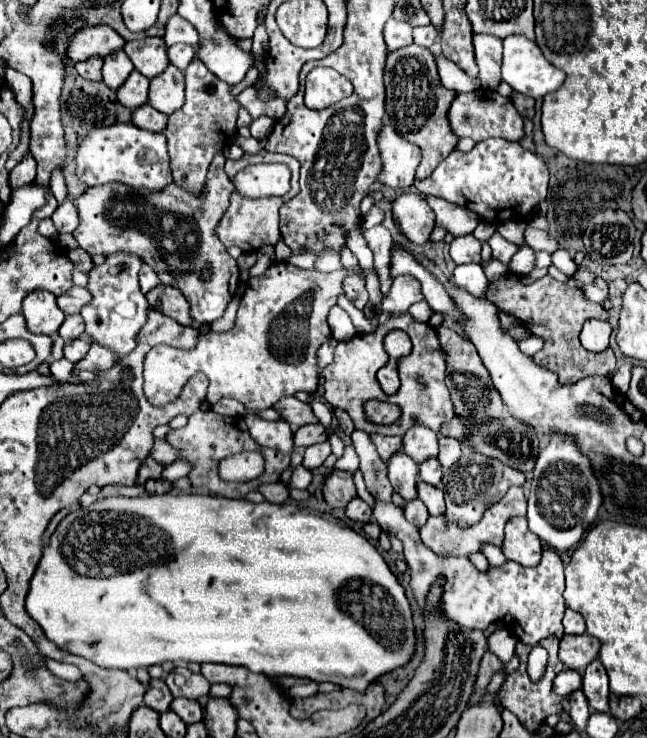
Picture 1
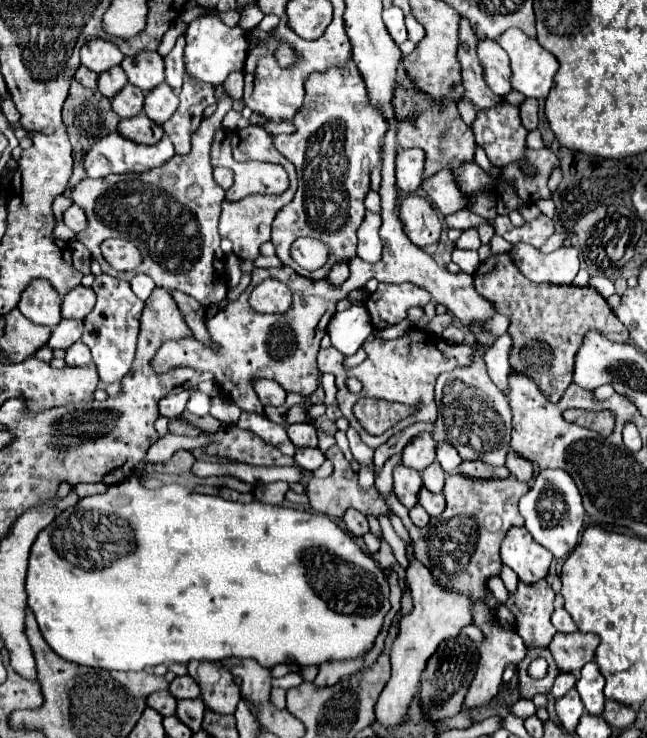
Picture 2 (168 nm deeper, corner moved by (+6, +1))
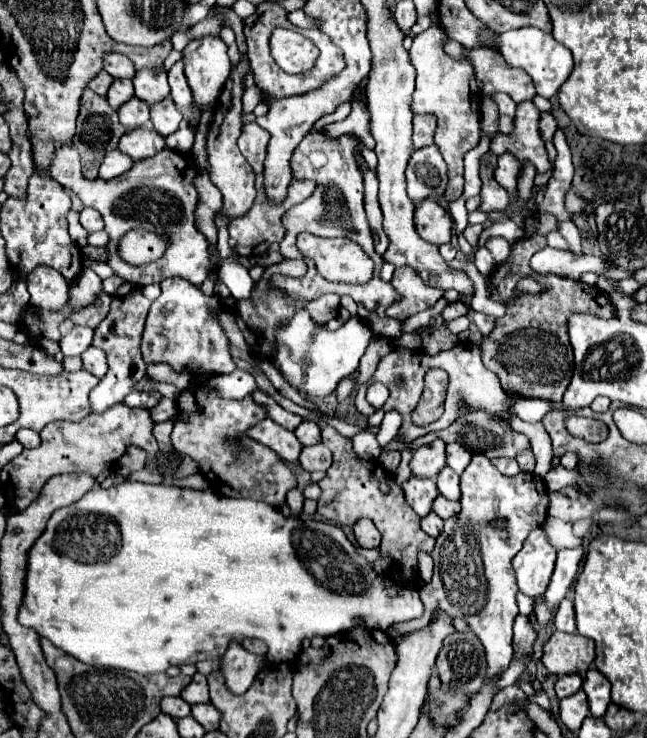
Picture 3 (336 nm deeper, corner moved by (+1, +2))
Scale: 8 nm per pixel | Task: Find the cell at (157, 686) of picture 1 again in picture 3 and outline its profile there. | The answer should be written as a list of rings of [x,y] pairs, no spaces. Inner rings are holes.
[[[167,696],[165,700],[161,700],[161,712],[169,714],[171,718],[185,718],[191,714],[191,706],[183,700],[183,698],[173,698],[173,696]]]

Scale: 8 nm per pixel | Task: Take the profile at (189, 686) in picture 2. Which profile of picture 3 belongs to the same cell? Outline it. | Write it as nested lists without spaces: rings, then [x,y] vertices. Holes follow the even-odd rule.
[[[195,674],[191,684],[181,692],[181,698],[185,698],[191,706],[199,702],[209,702],[209,686],[207,678],[203,674]]]

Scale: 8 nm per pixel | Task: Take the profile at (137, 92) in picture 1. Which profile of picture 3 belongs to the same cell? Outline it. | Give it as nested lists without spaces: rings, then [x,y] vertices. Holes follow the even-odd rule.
[[[137,98],[123,104],[117,114],[119,114],[119,122],[127,130],[141,128],[141,126],[145,126],[149,122],[149,106],[143,104],[143,100],[137,100]]]

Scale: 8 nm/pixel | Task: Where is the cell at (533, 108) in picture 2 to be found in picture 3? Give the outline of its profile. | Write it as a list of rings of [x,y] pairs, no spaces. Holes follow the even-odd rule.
[[[543,114],[541,116],[541,124],[539,124],[539,130],[541,130],[541,138],[543,140],[553,140],[553,134],[557,130],[557,122],[551,114]]]

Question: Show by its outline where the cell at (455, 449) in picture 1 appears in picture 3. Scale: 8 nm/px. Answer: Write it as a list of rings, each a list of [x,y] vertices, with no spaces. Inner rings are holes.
[[[461,444],[447,446],[447,466],[451,466],[457,474],[463,474],[469,462],[471,462],[471,452],[467,448],[463,448]]]

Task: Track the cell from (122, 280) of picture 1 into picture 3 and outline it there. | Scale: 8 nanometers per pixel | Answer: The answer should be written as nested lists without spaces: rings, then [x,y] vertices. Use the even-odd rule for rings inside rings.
[[[125,282],[115,294],[113,294],[113,302],[111,302],[111,312],[109,316],[97,326],[95,336],[93,336],[93,346],[103,348],[107,352],[107,360],[109,360],[109,372],[107,376],[91,390],[89,396],[89,404],[91,404],[91,412],[105,412],[109,410],[113,404],[123,402],[123,398],[133,390],[133,386],[145,376],[145,362],[141,358],[141,334],[143,334],[143,326],[145,326],[145,318],[149,312],[151,302],[143,296],[141,288],[137,284],[129,284]]]

